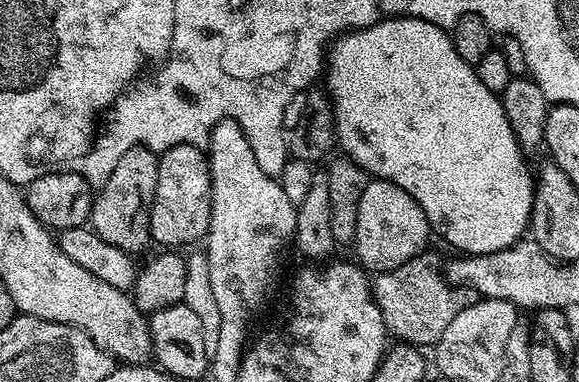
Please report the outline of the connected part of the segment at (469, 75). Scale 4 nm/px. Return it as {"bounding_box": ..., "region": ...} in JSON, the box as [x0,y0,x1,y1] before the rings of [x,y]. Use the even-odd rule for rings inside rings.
{"bounding_box":[324,16,535,256],"region":[[[392,16],[389,20],[381,20],[367,28],[355,28],[353,32],[345,33],[333,41],[328,48],[328,59],[324,64],[324,81],[328,95],[332,101],[336,121],[336,144],[343,148],[349,159],[355,160],[365,170],[367,177],[375,180],[391,180],[401,184],[420,206],[425,208],[426,217],[431,229],[438,232],[451,244],[458,248],[459,253],[467,256],[492,254],[496,250],[504,250],[527,235],[530,226],[530,216],[533,214],[535,177],[532,168],[526,165],[527,157],[522,147],[516,142],[516,134],[512,134],[512,126],[504,114],[501,99],[484,82],[480,82],[475,65],[464,62],[460,54],[456,54],[451,33],[443,25],[433,24],[418,16]]]}

